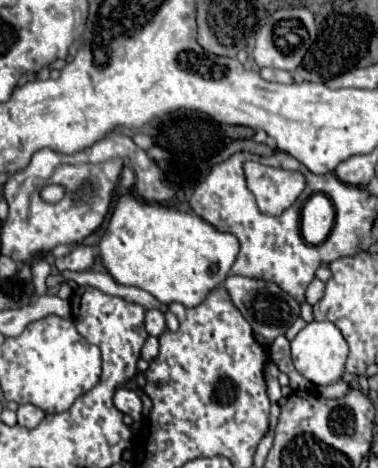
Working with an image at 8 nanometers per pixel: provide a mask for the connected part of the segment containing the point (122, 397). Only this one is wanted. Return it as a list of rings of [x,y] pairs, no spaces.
[[[118,388],[116,394],[114,394],[114,406],[124,412],[124,414],[130,414],[134,418],[134,426],[138,426],[138,422],[142,420],[140,412],[142,412],[142,400],[140,396],[134,392],[134,390],[128,390],[128,388]]]

